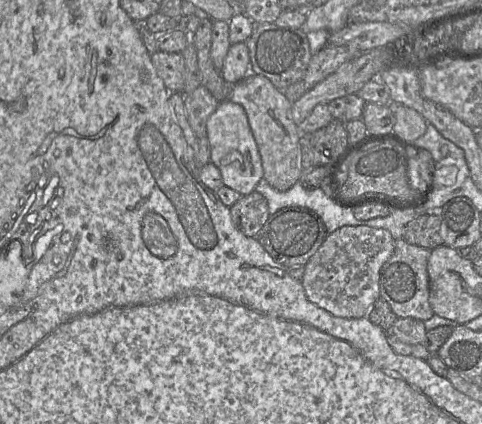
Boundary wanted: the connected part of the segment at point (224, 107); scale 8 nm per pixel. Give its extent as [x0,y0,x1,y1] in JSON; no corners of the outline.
[206,100,263,196]

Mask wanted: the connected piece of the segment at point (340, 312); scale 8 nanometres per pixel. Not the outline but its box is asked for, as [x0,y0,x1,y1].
[301,226,394,318]

